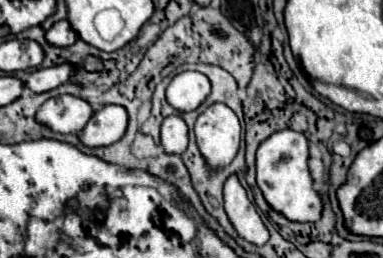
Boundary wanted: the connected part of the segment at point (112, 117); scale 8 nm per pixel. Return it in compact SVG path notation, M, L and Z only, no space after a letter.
M109 104L91 116L87 126L79 132L79 140L89 148L111 146L125 134L125 128L127 128L125 108Z

